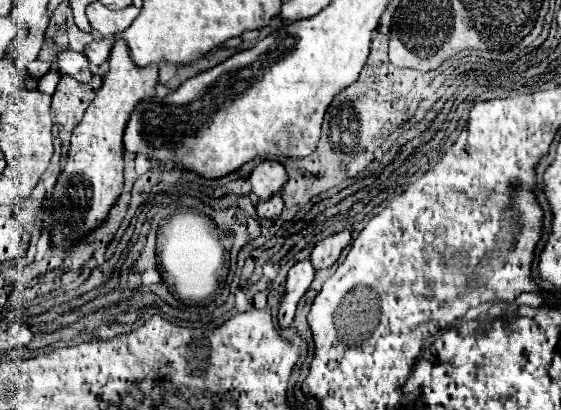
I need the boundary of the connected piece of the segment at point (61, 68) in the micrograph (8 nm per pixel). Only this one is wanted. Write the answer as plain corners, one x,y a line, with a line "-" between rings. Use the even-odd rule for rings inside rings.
64,50
64,52
58,54
56,64
58,64
58,72
60,72
60,74
72,76
72,78
76,78
76,80
80,80
80,82
88,82
88,80
92,78
90,62
88,62
88,58
86,58
82,52

